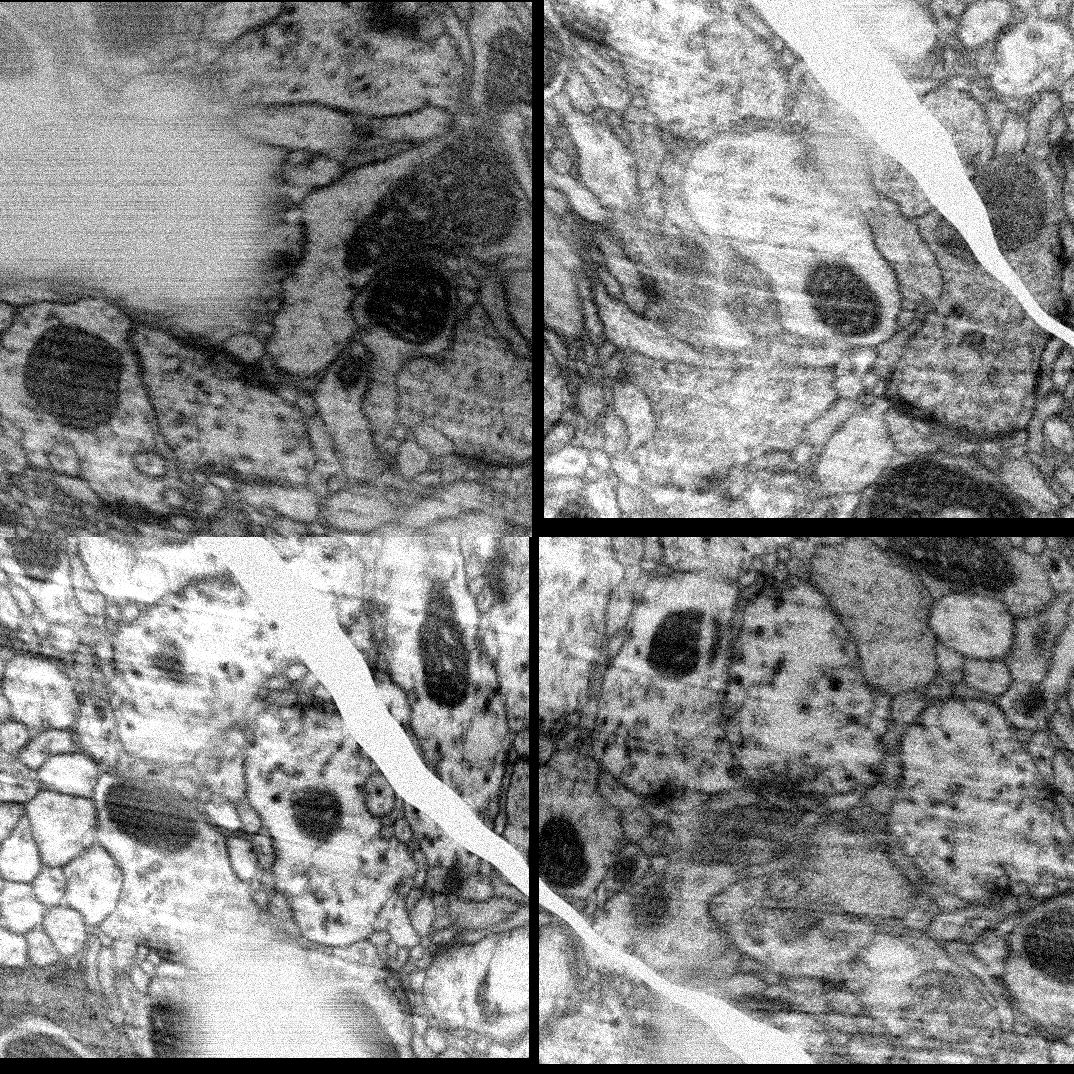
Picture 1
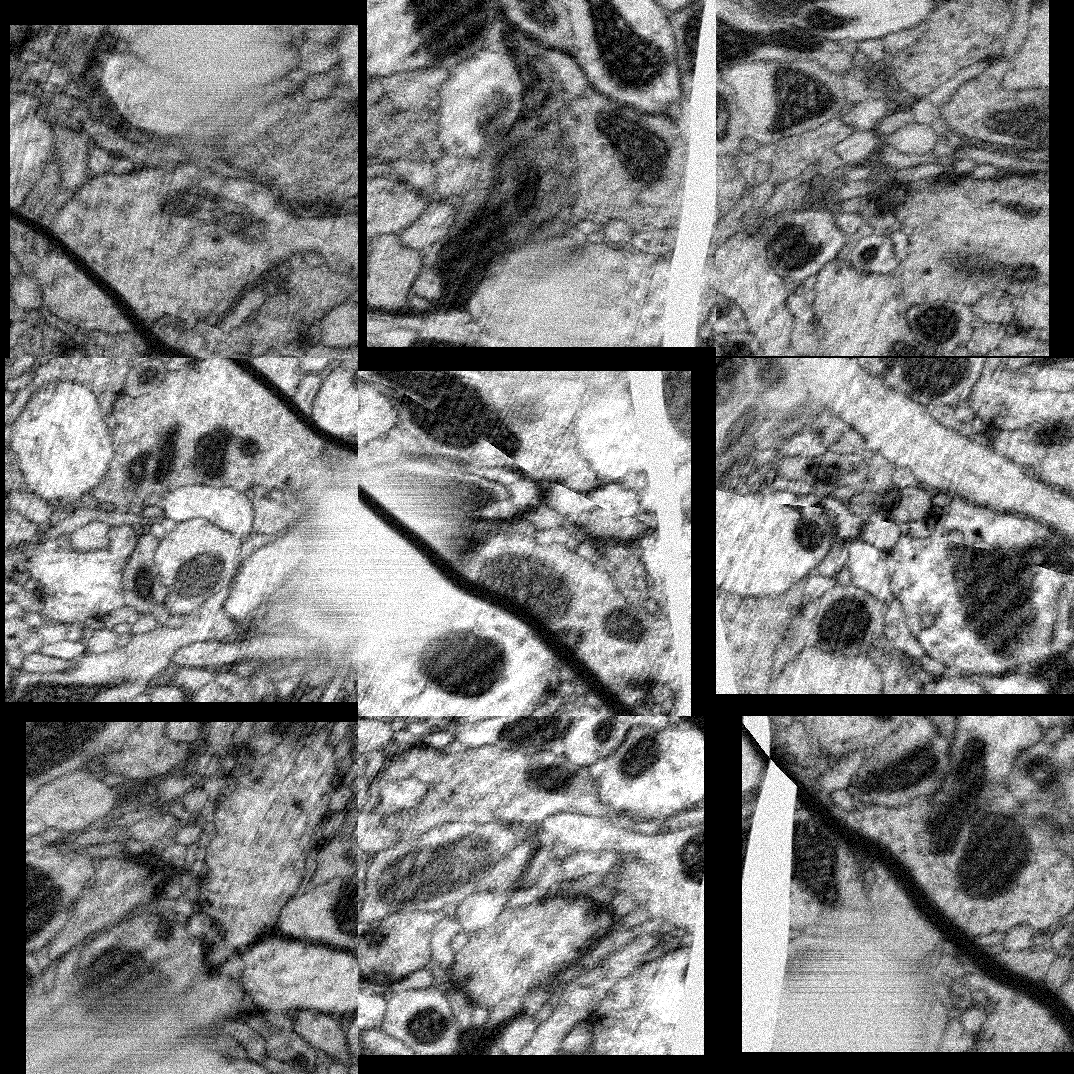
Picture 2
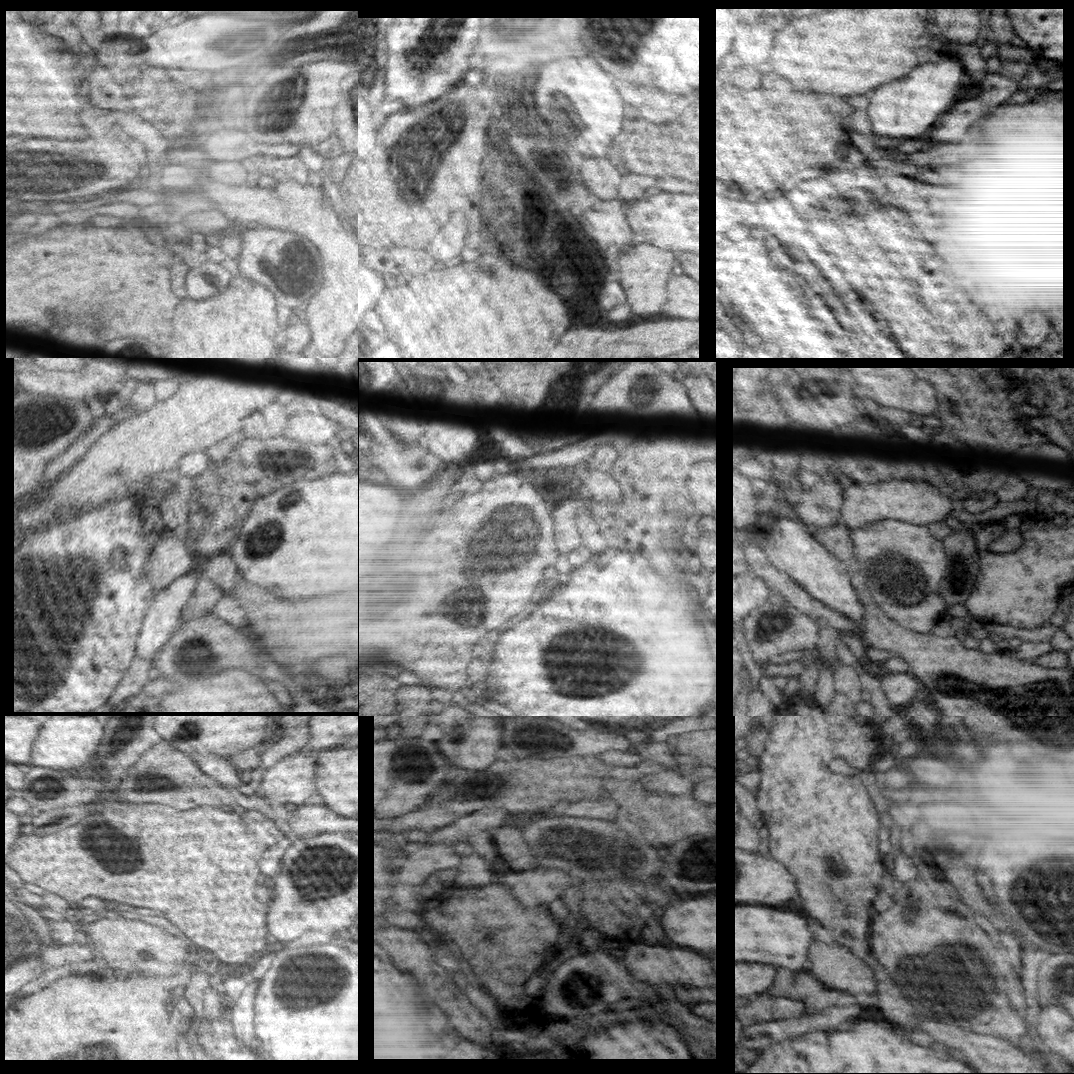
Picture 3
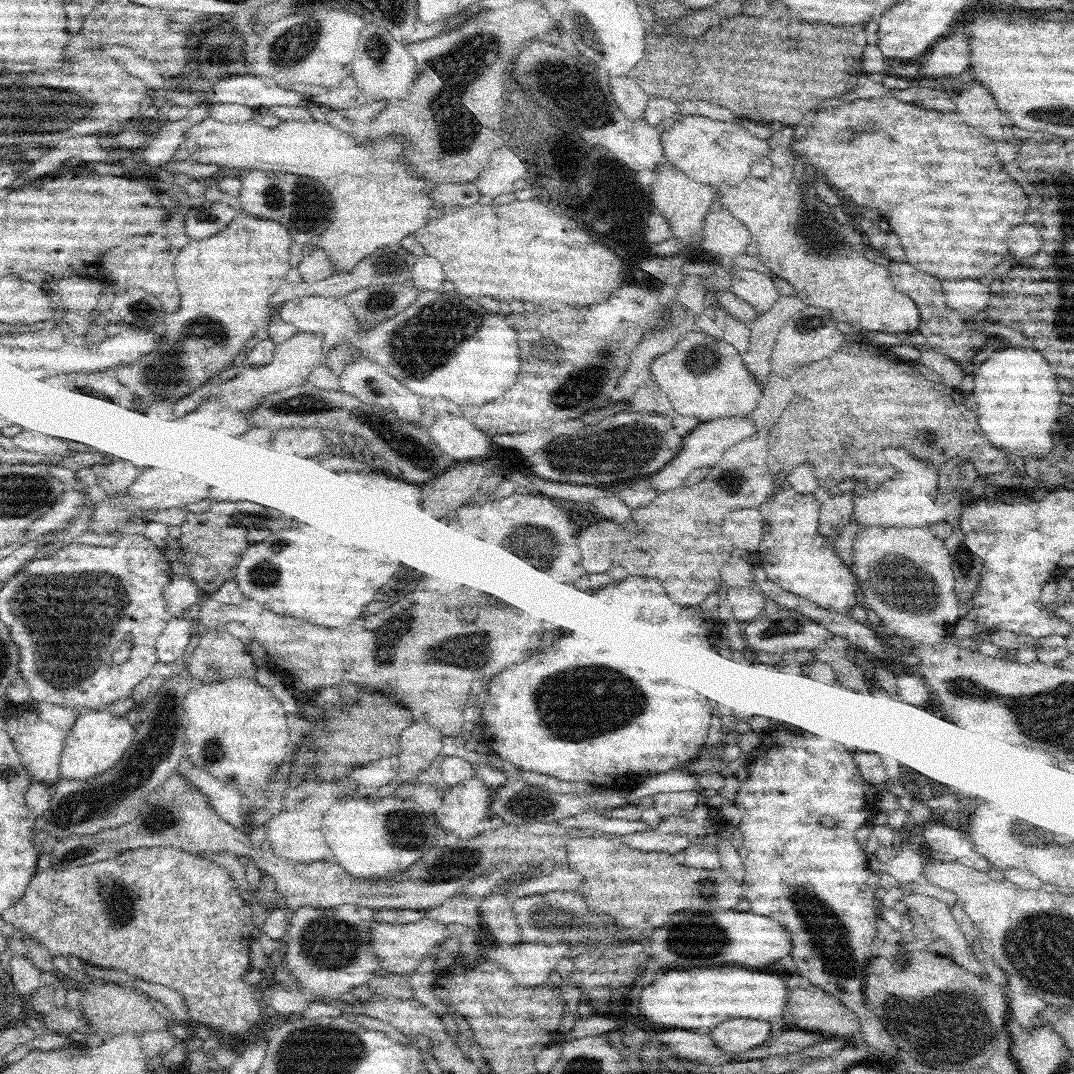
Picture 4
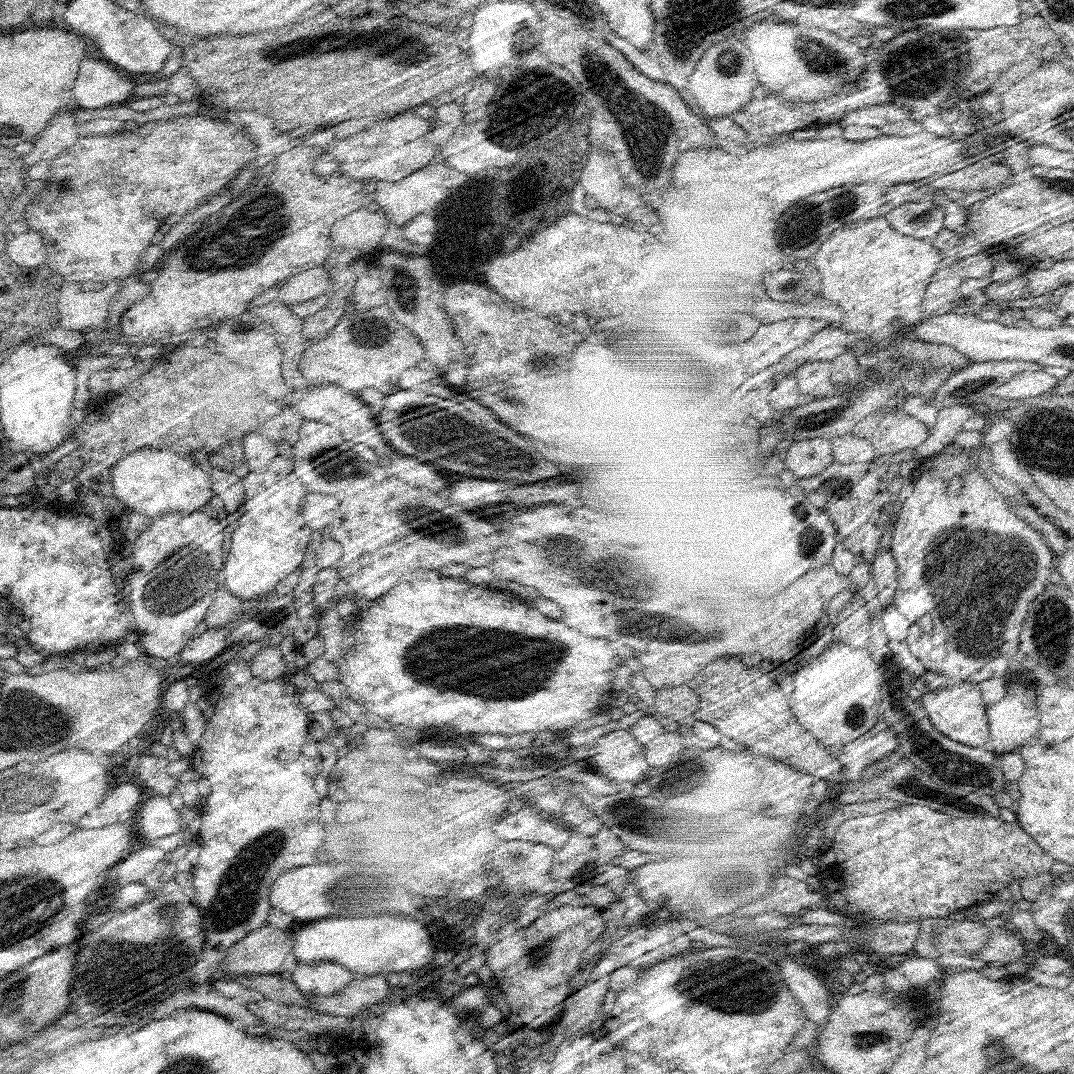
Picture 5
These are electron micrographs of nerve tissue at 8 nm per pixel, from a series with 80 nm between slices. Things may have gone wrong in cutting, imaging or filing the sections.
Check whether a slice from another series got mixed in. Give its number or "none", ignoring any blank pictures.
1

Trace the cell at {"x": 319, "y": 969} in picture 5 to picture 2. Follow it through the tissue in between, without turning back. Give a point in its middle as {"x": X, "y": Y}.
{"x": 322, "y": 1031}

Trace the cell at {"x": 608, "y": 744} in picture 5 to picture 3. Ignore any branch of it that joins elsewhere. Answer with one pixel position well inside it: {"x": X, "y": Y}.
{"x": 471, "y": 746}

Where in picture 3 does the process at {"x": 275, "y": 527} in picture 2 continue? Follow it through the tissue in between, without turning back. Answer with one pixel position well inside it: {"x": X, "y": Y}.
{"x": 821, "y": 507}

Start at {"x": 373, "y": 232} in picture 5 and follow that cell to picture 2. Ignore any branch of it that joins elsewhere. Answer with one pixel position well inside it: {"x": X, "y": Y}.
{"x": 340, "y": 326}

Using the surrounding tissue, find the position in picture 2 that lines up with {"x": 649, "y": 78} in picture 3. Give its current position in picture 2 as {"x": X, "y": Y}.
{"x": 421, "y": 54}

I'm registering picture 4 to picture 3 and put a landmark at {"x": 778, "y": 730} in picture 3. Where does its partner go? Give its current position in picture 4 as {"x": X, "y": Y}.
{"x": 758, "y": 784}

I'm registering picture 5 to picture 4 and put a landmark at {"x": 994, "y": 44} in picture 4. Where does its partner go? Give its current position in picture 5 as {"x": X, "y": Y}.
{"x": 44, "y": 68}

